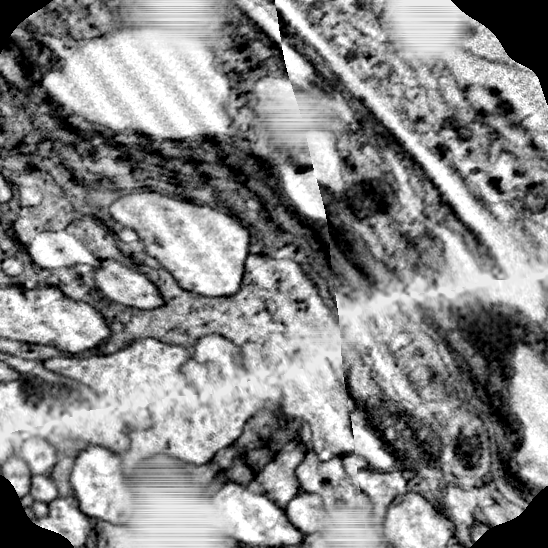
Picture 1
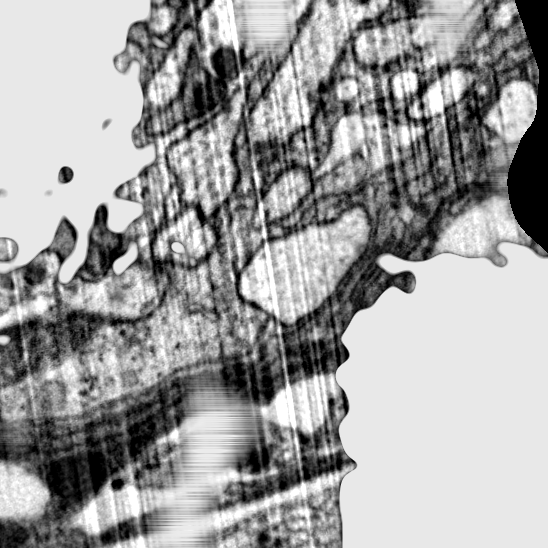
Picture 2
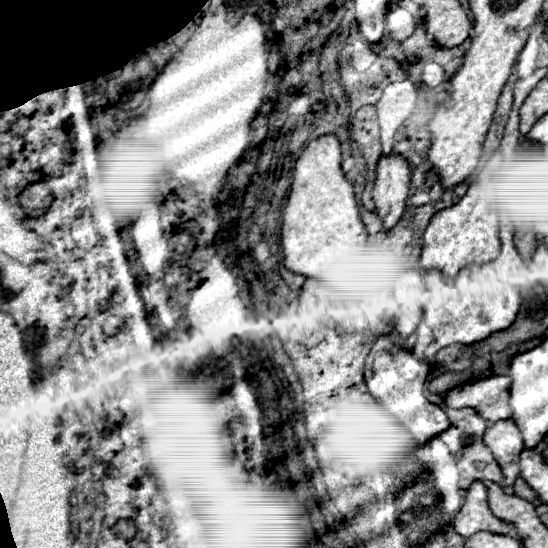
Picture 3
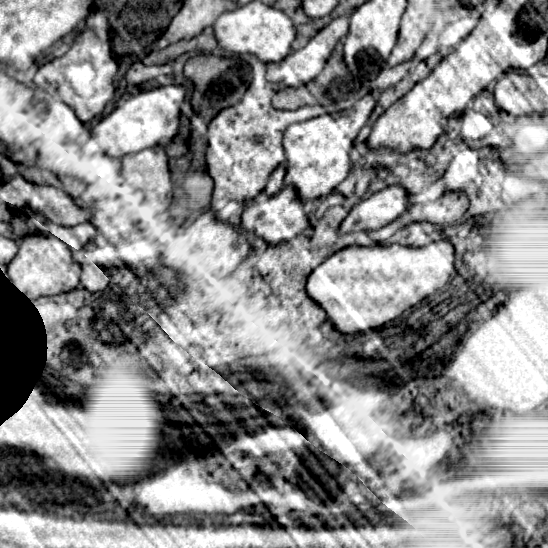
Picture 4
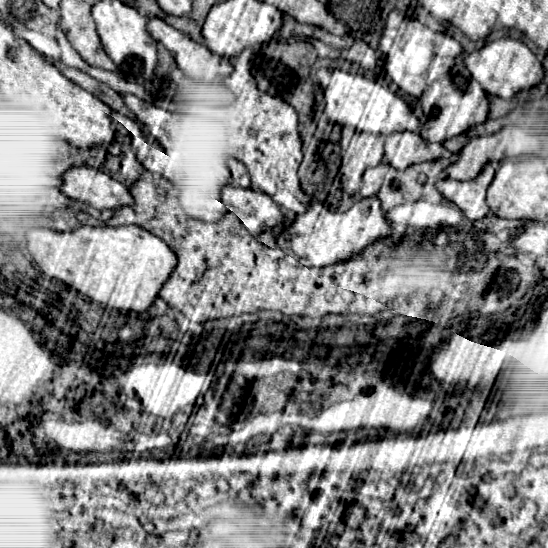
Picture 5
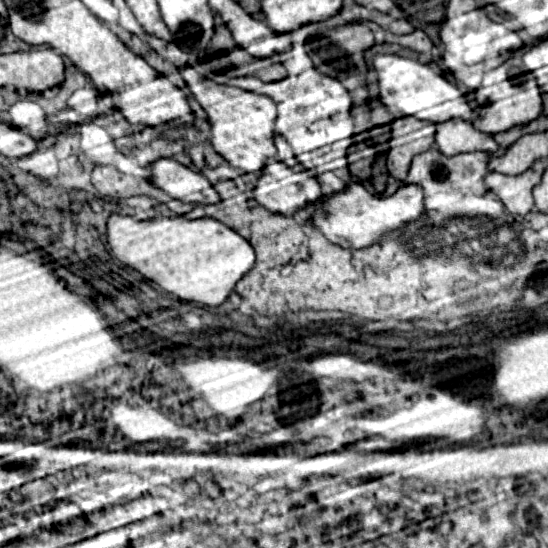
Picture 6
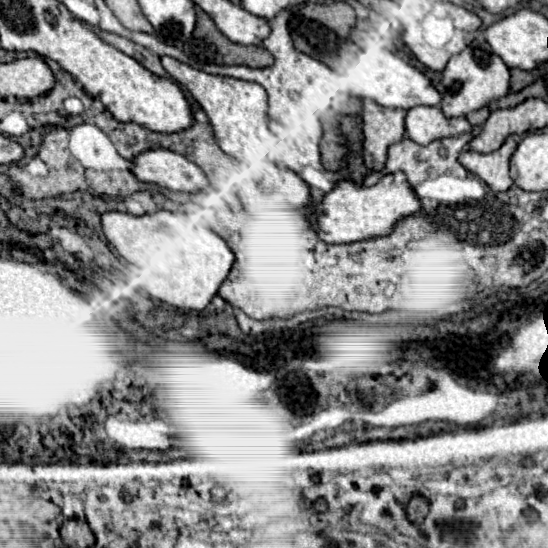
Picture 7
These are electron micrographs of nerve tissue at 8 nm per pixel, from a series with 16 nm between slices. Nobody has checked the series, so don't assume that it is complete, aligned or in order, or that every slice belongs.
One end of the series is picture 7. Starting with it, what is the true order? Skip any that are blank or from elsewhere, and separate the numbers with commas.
7, 1, 5, 3, 2, 6, 4

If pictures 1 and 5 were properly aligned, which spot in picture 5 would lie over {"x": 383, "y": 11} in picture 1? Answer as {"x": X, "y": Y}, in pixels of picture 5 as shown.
{"x": 114, "y": 540}

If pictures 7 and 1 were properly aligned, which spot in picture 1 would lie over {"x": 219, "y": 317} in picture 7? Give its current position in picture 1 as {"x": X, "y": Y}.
{"x": 266, "y": 237}

